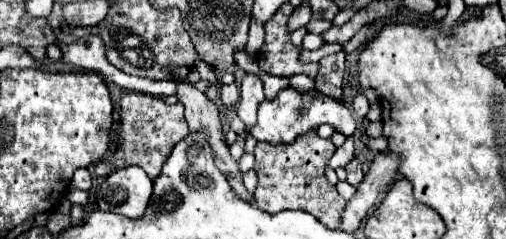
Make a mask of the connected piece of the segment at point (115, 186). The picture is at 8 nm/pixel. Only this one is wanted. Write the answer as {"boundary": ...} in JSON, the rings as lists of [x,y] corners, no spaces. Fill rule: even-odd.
{"boundary":[[[124,167],[106,177],[98,191],[100,211],[142,217],[152,197],[152,181],[140,167]]]}

